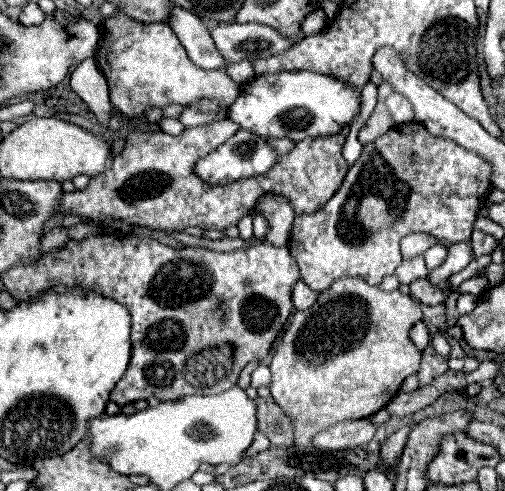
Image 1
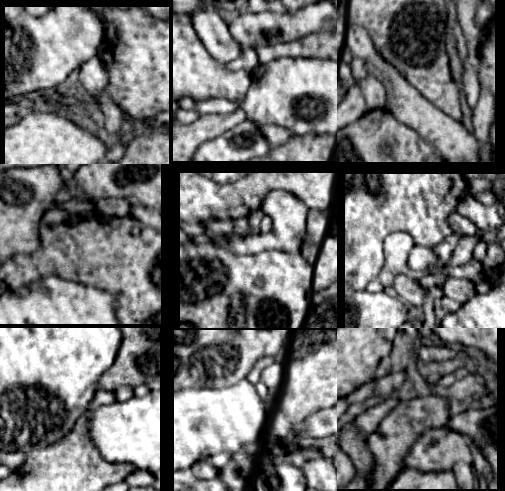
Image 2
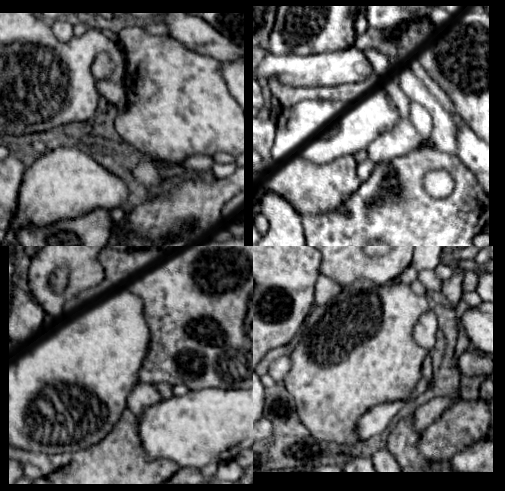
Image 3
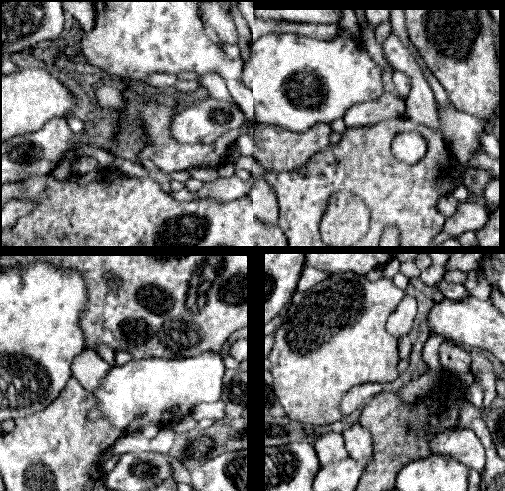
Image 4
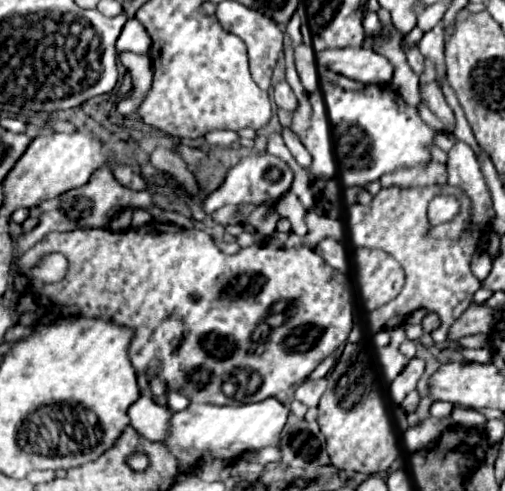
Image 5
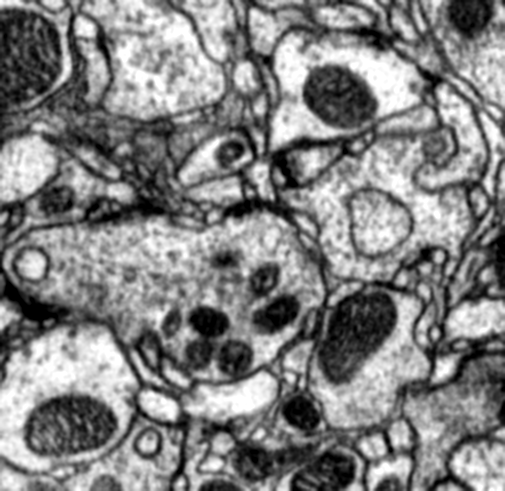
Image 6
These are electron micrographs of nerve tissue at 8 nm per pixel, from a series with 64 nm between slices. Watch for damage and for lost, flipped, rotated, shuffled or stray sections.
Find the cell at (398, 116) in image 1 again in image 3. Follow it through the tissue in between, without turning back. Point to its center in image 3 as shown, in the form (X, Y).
(420, 117)

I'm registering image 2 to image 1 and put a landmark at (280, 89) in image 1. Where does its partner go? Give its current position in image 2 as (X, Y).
(287, 77)

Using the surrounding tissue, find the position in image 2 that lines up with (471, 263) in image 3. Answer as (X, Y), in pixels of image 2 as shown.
(439, 270)

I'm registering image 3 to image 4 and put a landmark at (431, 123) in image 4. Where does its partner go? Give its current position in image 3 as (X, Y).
(457, 161)

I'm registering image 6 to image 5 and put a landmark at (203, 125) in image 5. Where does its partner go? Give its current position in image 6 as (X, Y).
(162, 106)

